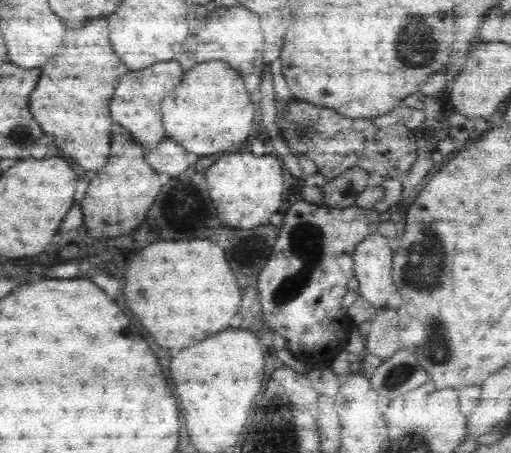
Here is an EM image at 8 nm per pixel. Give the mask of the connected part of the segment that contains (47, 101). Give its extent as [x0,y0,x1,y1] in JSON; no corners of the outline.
[30,18,128,170]

